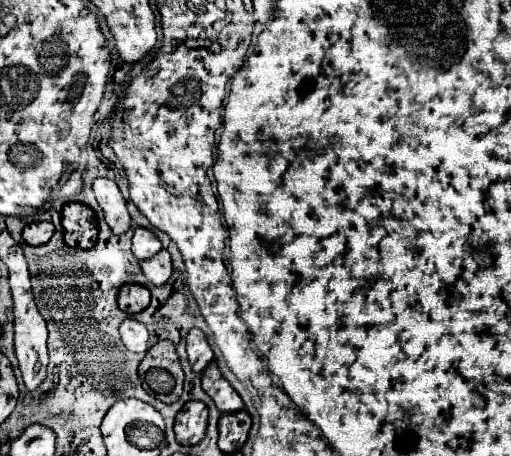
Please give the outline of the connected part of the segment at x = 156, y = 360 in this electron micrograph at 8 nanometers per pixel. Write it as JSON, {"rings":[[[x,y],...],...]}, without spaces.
{"rings":[[[161,340],[161,342],[153,344],[153,346],[147,350],[143,362],[139,364],[139,376],[145,378],[145,374],[147,374],[149,368],[163,368],[163,370],[167,370],[167,372],[171,372],[171,374],[175,376],[175,382],[177,382],[177,384],[175,384],[173,392],[167,394],[167,396],[157,396],[157,398],[161,398],[165,404],[177,402],[179,396],[181,396],[181,392],[183,392],[185,374],[183,374],[183,370],[181,370],[181,364],[179,364],[179,356],[177,356],[177,352],[175,352],[175,346],[173,346],[169,340]]]}

